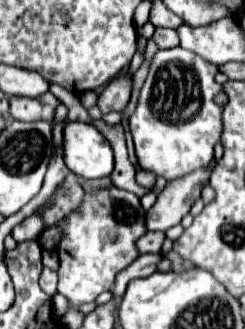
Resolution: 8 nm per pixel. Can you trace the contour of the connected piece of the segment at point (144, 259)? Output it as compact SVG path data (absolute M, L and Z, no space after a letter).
M144 253L140 255L134 263L130 263L122 273L118 273L116 277L116 285L114 285L114 295L120 299L128 287L128 283L132 279L138 279L138 277L148 277L156 271L156 265L160 263L162 255L160 253Z

